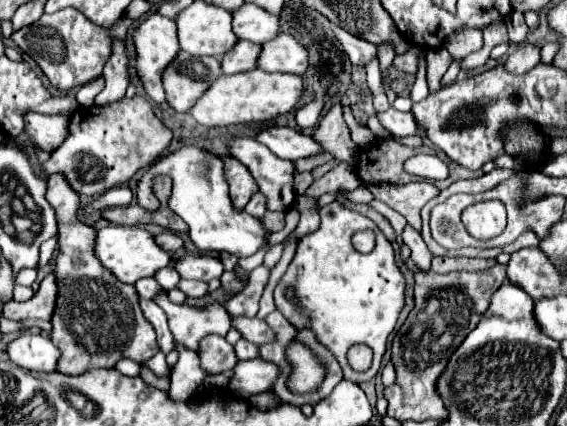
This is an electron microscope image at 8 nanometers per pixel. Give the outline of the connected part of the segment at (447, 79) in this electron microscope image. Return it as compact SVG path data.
M455 59L449 66L447 72L444 74L441 85L442 87L447 86L448 84L452 83L452 81L456 80L456 77L461 70L461 62L463 59Z

